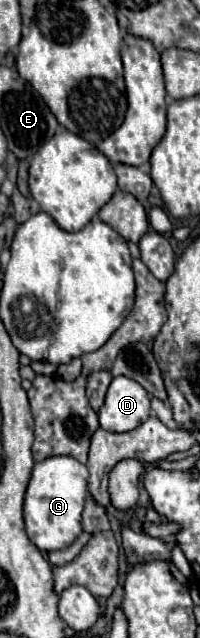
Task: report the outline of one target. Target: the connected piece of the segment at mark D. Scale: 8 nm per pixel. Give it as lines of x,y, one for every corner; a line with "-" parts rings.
115,377
109,385
103,407
99,409
99,423
105,431
131,431
149,419
149,401
147,391
139,383
133,383
129,377

